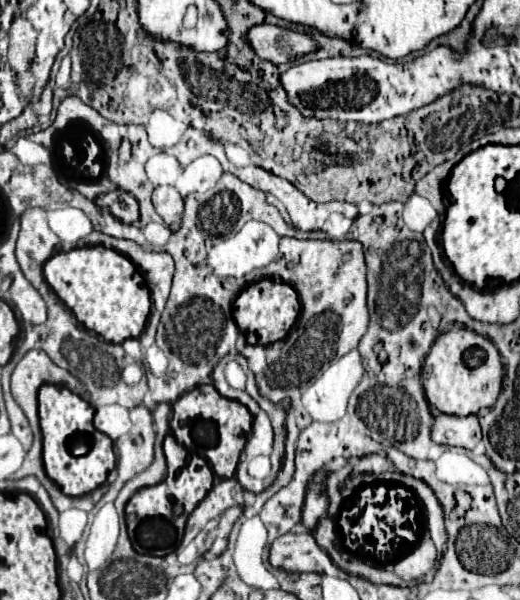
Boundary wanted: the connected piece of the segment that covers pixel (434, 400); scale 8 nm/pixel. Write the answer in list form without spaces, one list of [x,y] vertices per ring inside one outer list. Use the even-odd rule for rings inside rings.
[[[455,329],[441,333],[433,343],[423,363],[423,387],[429,403],[441,413],[449,415],[475,415],[483,407],[493,407],[501,391],[503,363],[497,347],[489,337],[473,329]]]

